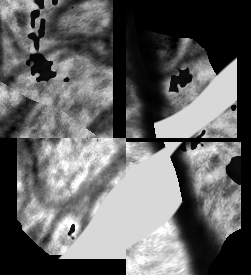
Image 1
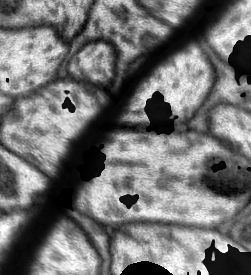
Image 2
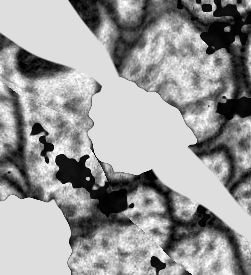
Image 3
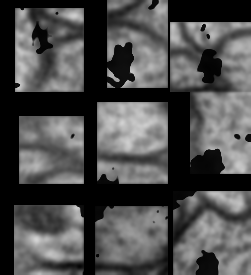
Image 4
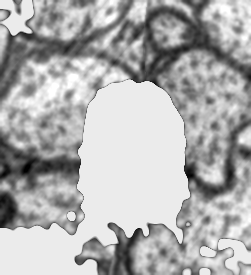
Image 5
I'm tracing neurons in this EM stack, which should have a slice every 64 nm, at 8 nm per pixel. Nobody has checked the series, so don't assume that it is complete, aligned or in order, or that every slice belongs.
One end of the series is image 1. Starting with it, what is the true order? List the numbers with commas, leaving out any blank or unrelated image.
1, 5, 2, 4, 3

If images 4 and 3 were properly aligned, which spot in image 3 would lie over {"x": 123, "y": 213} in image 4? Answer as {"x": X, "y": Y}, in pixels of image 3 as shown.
{"x": 76, "y": 144}

